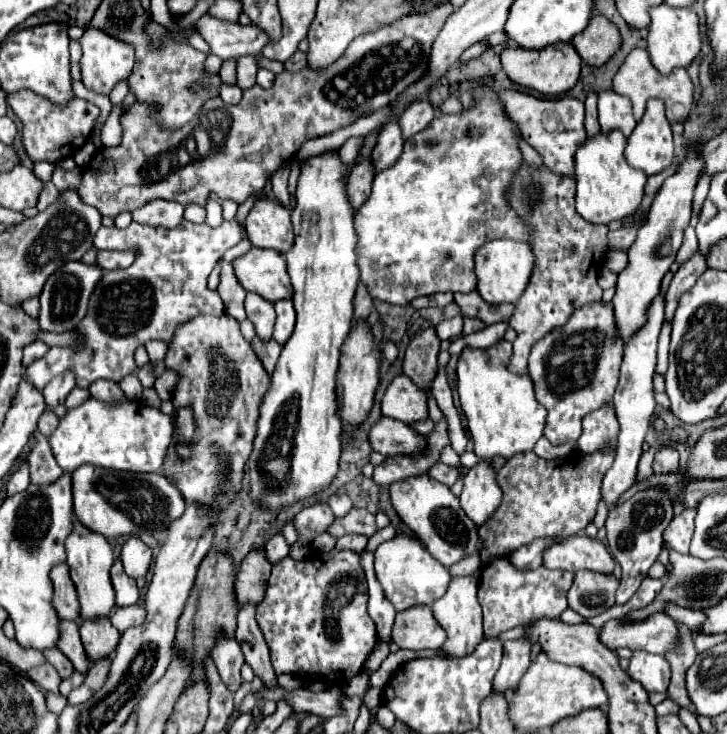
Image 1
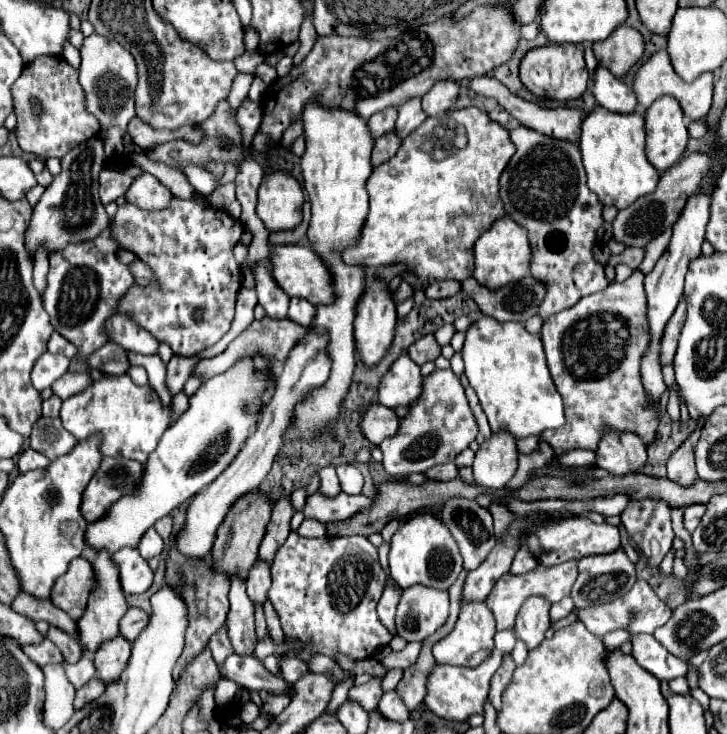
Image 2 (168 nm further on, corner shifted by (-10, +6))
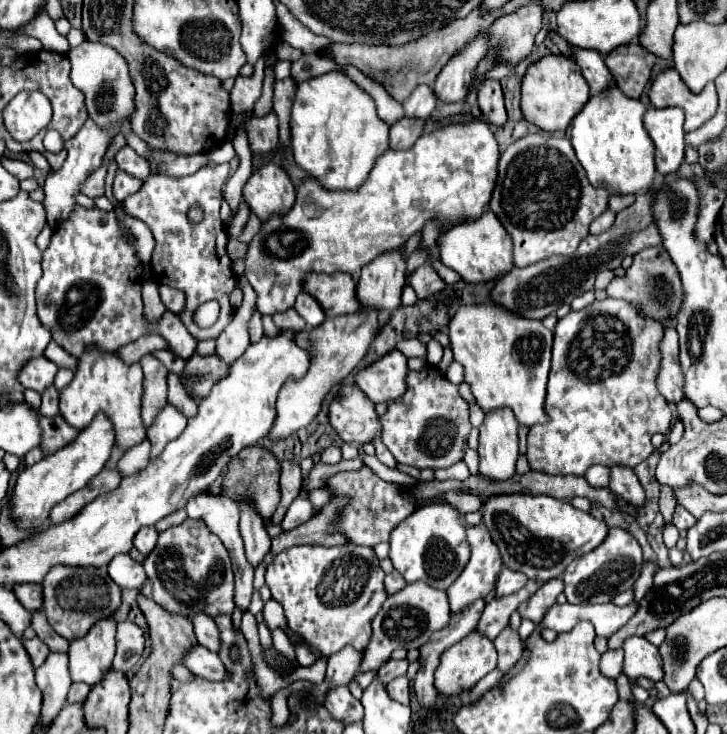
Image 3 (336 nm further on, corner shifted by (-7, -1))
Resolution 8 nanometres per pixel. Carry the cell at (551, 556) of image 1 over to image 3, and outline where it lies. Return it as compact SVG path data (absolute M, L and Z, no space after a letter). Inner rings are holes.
M490 495L480 513L482 523L488 527L492 541L500 549L502 563L538 583L562 577L574 557L596 549L608 533L604 521L550 495Z

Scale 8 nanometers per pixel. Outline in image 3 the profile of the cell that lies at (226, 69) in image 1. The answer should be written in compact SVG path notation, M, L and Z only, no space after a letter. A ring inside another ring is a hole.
M264 57L258 59L254 65L252 77L236 77L234 89L230 91L232 97L232 111L252 111L254 103L258 101L262 93L262 81L264 81Z

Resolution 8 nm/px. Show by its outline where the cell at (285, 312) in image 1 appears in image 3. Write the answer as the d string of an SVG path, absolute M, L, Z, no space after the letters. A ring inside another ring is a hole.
M300 293L298 297L296 297L296 303L294 303L294 309L306 319L306 323L308 323L308 327L316 327L316 325L320 325L322 321L324 321L324 317L322 317L322 307L318 305L318 301L310 295L310 293Z

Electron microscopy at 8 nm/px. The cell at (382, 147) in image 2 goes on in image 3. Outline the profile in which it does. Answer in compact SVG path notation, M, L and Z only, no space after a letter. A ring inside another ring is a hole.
M402 117L390 129L390 149L408 149L408 147L412 147L416 143L416 139L422 135L424 127L426 127L426 121L422 121L422 119Z

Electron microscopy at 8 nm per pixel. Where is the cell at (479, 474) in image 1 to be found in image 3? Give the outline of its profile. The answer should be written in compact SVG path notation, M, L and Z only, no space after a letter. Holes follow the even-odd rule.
M508 407L486 413L484 423L480 425L478 455L480 455L480 475L484 475L488 479L506 481L512 477L512 473L516 473L514 465L516 465L516 457L518 457L518 423L516 423L516 417L512 415L512 411L508 411Z

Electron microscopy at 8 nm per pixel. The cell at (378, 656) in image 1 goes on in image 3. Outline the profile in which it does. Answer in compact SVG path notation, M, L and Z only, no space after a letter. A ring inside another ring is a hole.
M392 571L390 575L386 575L386 593L392 595L396 591L400 591L404 587L404 577L398 573L398 571Z

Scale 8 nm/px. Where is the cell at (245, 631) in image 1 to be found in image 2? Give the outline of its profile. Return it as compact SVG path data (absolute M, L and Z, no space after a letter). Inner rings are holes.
M257 562L247 578L247 596L251 596L251 602L255 606L263 606L267 602L267 588L271 588L269 566Z

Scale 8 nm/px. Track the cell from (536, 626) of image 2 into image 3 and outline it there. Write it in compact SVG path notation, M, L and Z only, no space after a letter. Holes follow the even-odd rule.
M552 579L548 583L542 583L540 589L528 601L520 603L520 607L518 607L520 615L538 625L542 615L556 601L556 597L558 597L558 593L562 593L562 589L564 589L564 581L562 579Z

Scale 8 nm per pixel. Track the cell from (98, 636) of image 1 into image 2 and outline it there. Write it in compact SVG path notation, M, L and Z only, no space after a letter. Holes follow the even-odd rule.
M121 634L115 640L107 640L107 644L101 644L99 652L95 652L93 656L97 678L101 678L105 684L117 680L117 676L127 666L129 654L131 654L131 642L125 640Z

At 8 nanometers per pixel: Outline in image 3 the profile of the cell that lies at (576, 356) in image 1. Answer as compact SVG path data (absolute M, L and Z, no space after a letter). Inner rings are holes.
M604 299L592 305L570 311L558 321L554 329L552 347L552 369L548 379L548 393L544 401L544 411L550 421L532 427L528 433L528 465L534 471L548 475L576 475L582 477L588 467L600 463L606 467L624 465L636 467L652 451L650 437L654 433L666 433L672 423L672 411L668 401L660 395L656 387L656 375L660 371L660 339L664 327L660 321L640 317L636 307L624 299Z

